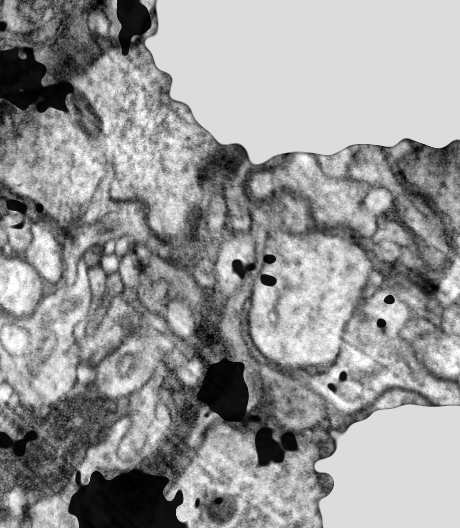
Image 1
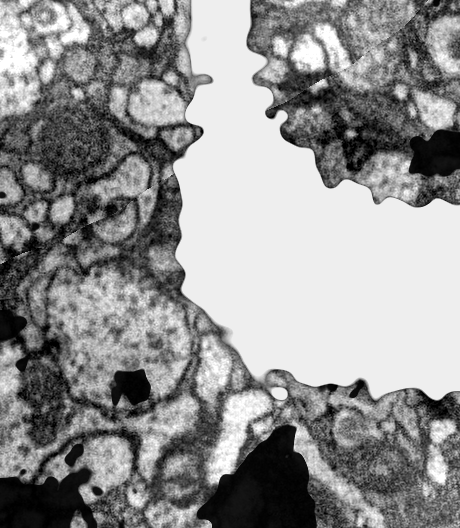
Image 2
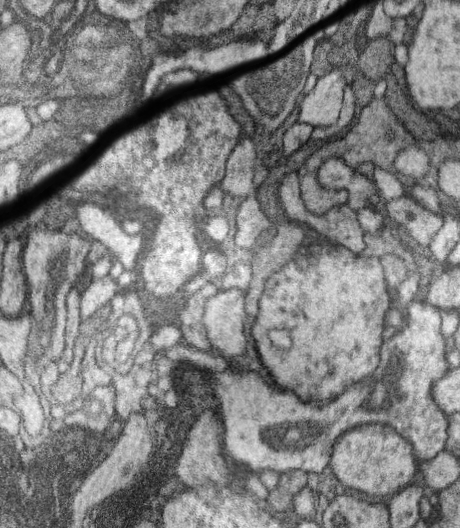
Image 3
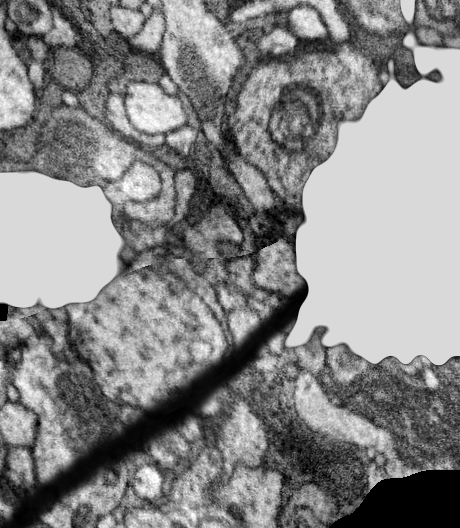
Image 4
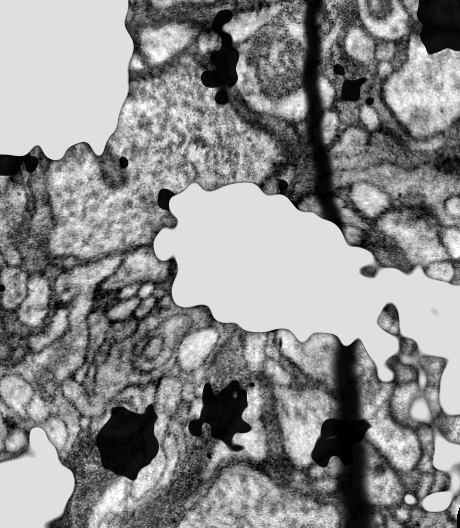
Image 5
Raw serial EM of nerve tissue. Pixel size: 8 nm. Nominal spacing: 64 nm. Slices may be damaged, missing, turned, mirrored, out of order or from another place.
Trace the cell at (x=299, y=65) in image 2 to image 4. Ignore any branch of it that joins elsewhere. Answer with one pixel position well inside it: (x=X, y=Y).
(x=305, y=21)

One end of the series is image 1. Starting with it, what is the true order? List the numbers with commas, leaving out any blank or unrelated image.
1, 5, 3, 4, 2

